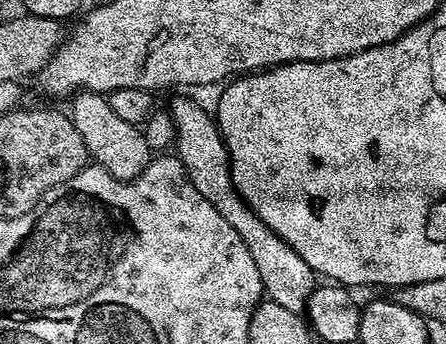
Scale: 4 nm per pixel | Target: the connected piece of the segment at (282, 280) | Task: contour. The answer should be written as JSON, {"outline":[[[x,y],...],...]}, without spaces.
{"outline":[[[176,99],[172,104],[167,104],[166,110],[172,115],[172,120],[176,126],[176,146],[174,154],[182,161],[182,165],[188,174],[188,180],[230,221],[230,229],[246,241],[246,249],[250,249],[250,257],[254,257],[254,266],[258,269],[258,277],[262,277],[265,296],[271,302],[283,305],[290,309],[290,313],[298,316],[305,314],[310,297],[316,292],[318,286],[318,276],[316,272],[274,233],[248,207],[248,203],[236,191],[236,186],[232,180],[232,164],[228,161],[228,150],[224,144],[224,136],[221,135],[216,120],[200,103],[195,103],[192,99]]]}

